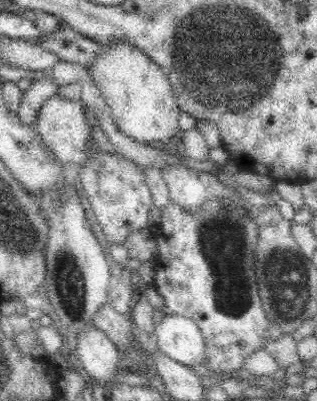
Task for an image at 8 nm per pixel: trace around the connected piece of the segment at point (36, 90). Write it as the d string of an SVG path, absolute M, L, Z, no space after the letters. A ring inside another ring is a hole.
M40 72L41 77L32 81L32 85L23 91L22 101L16 116L23 125L32 127L37 121L37 113L50 98L58 96L58 86L47 72Z

